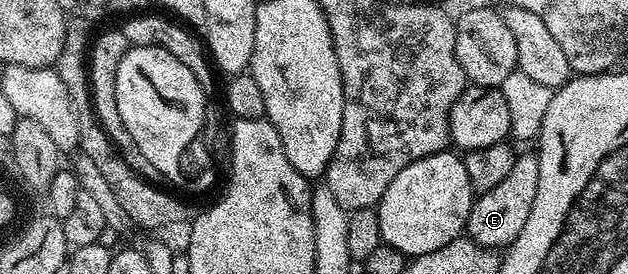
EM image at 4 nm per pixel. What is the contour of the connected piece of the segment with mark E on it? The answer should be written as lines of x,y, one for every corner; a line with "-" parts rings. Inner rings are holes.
518,153
515,154
512,170
508,172
508,177
496,185
496,189
479,194
472,205
472,213
468,213
465,234
474,243
480,244
487,249
505,249
510,246
511,241
524,229
524,224
528,222
528,213
532,213
532,204
536,202
536,189
540,186
540,161
537,154

